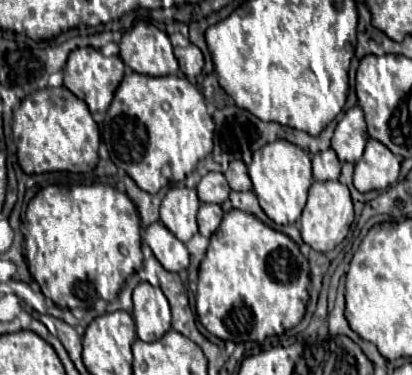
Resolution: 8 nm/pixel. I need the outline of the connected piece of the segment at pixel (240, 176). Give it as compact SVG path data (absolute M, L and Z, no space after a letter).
M232 161L228 171L226 171L224 175L226 175L226 179L228 179L228 185L230 185L234 191L250 191L250 189L252 189L250 177L248 177L248 169L246 169L244 161Z

